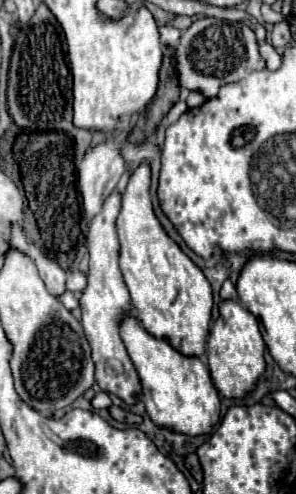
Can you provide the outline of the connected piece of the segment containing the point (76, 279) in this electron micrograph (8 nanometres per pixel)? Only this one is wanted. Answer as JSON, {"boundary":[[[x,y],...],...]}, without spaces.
{"boundary":[[[74,271],[72,275],[68,275],[68,279],[66,279],[68,291],[82,291],[84,287],[86,287],[86,277],[80,271]]]}

